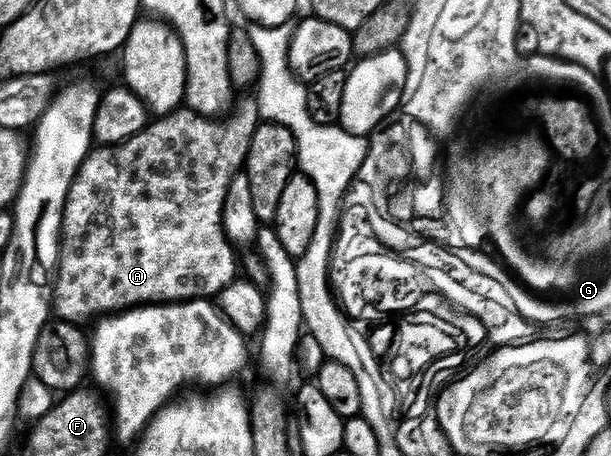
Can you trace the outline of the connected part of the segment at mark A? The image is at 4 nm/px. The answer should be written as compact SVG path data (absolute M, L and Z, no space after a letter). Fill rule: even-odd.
M255 97L244 98L241 102L239 99L233 105L230 113L223 120L205 118L203 114L196 114L190 109L181 108L145 126L143 132L135 134L129 142L122 142L118 146L100 146L93 149L82 163L77 178L73 180L68 203L65 205L62 249L59 251L58 265L60 283L56 286L56 302L54 298L55 317L66 322L80 324L83 323L83 318L93 317L92 319L95 319L97 316L110 316L115 312L153 304L212 300L221 295L229 285L236 282L238 278L236 254L232 251L233 243L229 239L228 231L224 229L224 205L230 184L236 175L245 169L248 154L252 151L254 132L258 132L260 125L262 125L262 119L259 101Z

